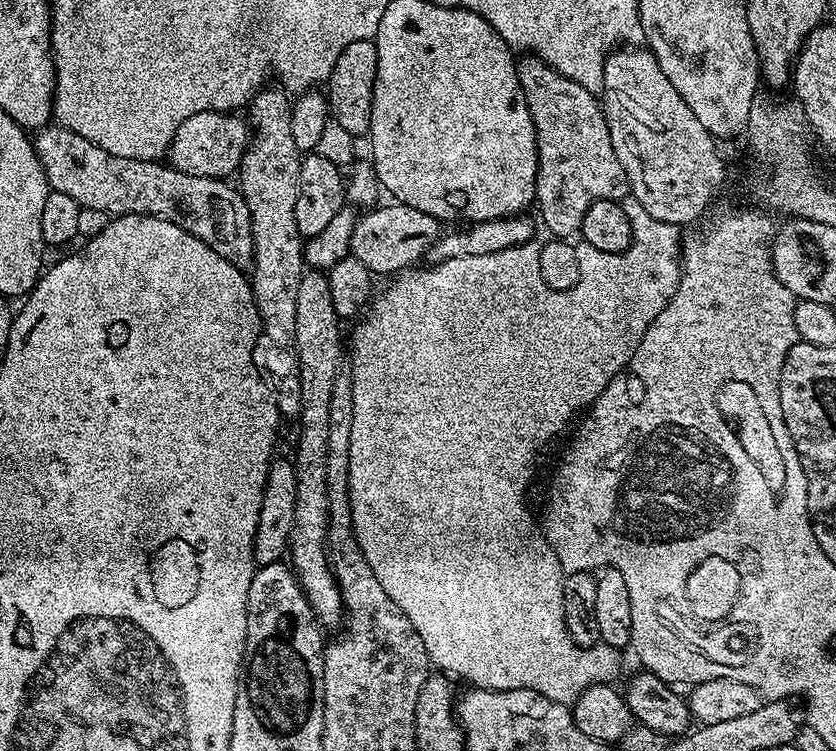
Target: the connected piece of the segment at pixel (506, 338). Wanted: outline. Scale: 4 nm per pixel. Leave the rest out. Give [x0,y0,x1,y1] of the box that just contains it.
[350,194,682,705]

